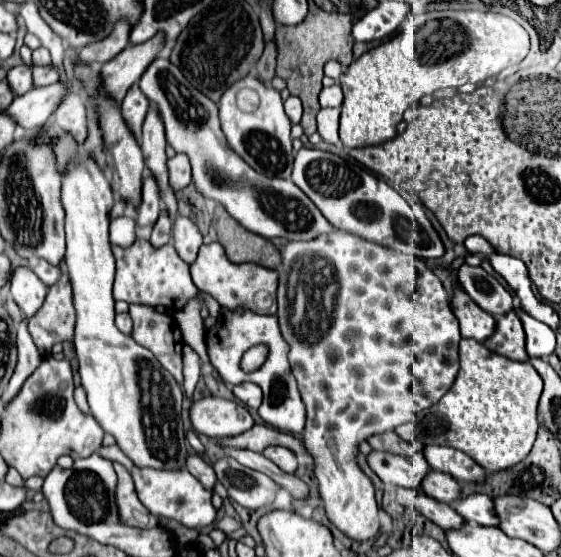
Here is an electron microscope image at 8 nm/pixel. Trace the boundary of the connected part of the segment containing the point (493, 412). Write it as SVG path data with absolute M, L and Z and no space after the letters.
M476 339L460 341L460 373L450 391L418 423L418 441L424 445L446 445L470 455L488 473L514 467L530 453L539 422L536 419L542 377L528 363L486 351Z

